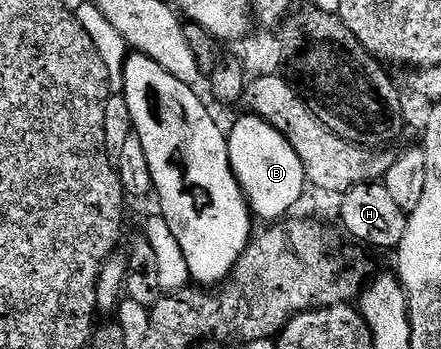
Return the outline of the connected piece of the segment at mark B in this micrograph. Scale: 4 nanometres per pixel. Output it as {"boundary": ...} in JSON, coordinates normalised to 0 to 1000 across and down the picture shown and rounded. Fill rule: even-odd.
{"boundary":[[[551,330],[515,372],[517,441],[531,501],[562,576],[562,596],[599,639],[651,625],[694,544],[694,510],[676,433],[612,352],[590,335]]]}

